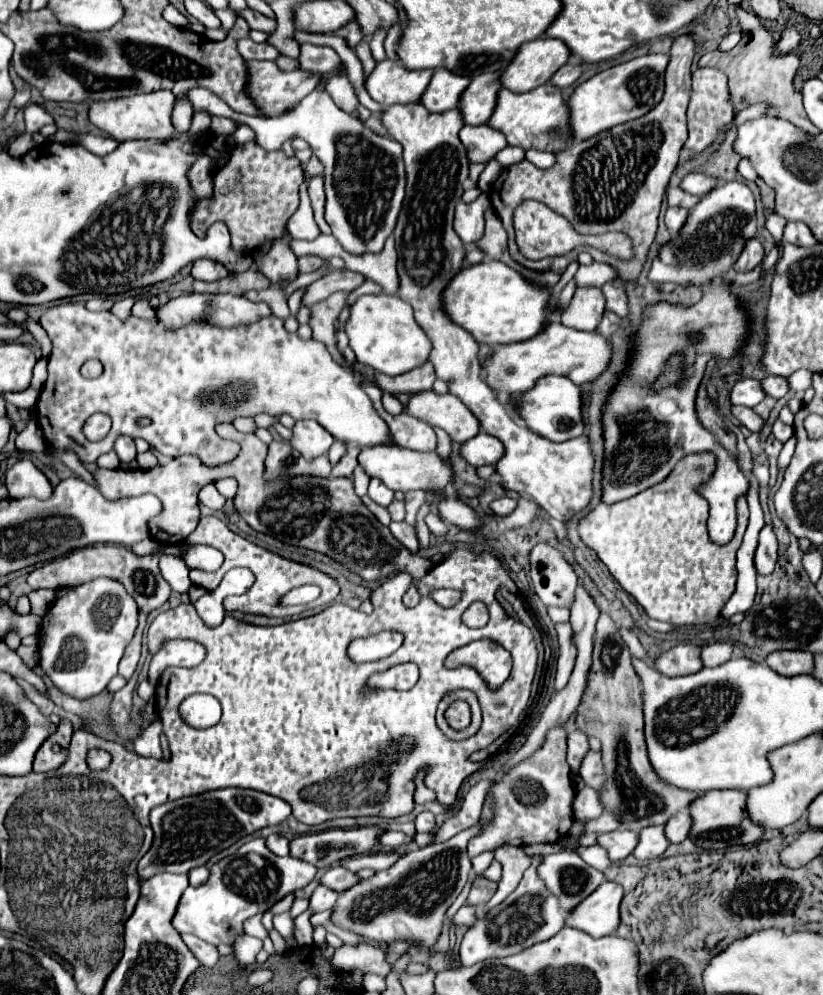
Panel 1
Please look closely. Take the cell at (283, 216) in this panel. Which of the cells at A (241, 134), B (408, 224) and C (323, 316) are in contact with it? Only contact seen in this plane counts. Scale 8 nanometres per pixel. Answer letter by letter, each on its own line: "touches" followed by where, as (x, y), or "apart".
A: touches (245, 141)
B: apart
C: apart

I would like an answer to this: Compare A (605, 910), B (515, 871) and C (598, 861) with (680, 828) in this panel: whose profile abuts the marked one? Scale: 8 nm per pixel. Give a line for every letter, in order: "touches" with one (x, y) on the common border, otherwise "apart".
A: apart
B: apart
C: apart

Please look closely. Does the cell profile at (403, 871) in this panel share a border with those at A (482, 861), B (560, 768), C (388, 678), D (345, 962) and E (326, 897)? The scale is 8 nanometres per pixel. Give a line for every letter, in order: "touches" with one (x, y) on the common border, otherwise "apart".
A: touches (471, 865)
B: touches (484, 826)
C: apart
D: touches (373, 944)
E: touches (336, 901)

